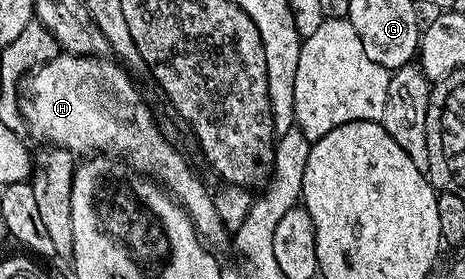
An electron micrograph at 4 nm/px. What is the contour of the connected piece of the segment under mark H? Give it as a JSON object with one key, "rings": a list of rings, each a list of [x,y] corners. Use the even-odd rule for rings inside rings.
{"rings":[[[60,52],[56,58],[37,66],[19,84],[20,114],[24,117],[27,133],[41,138],[41,143],[71,150],[76,156],[88,156],[93,152],[111,152],[116,156],[126,156],[131,169],[141,175],[151,176],[184,207],[192,218],[192,223],[196,225],[196,233],[205,243],[222,241],[226,237],[226,231],[223,220],[218,216],[213,191],[204,187],[203,182],[188,167],[187,160],[164,139],[151,108],[144,103],[143,96],[136,91],[128,77],[129,71],[111,57]]]}

